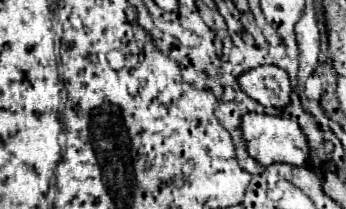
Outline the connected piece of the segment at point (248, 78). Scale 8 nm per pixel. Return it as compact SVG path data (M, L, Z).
M258 66L240 76L240 88L262 106L284 108L290 102L290 78L278 66Z

